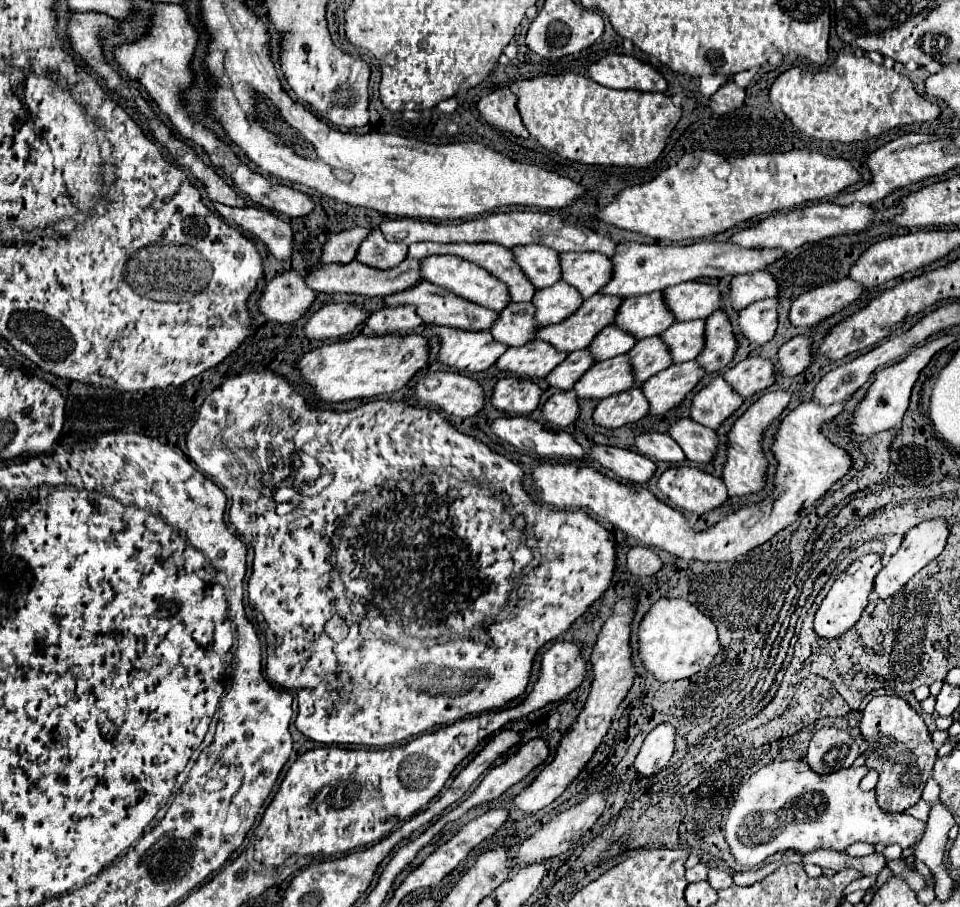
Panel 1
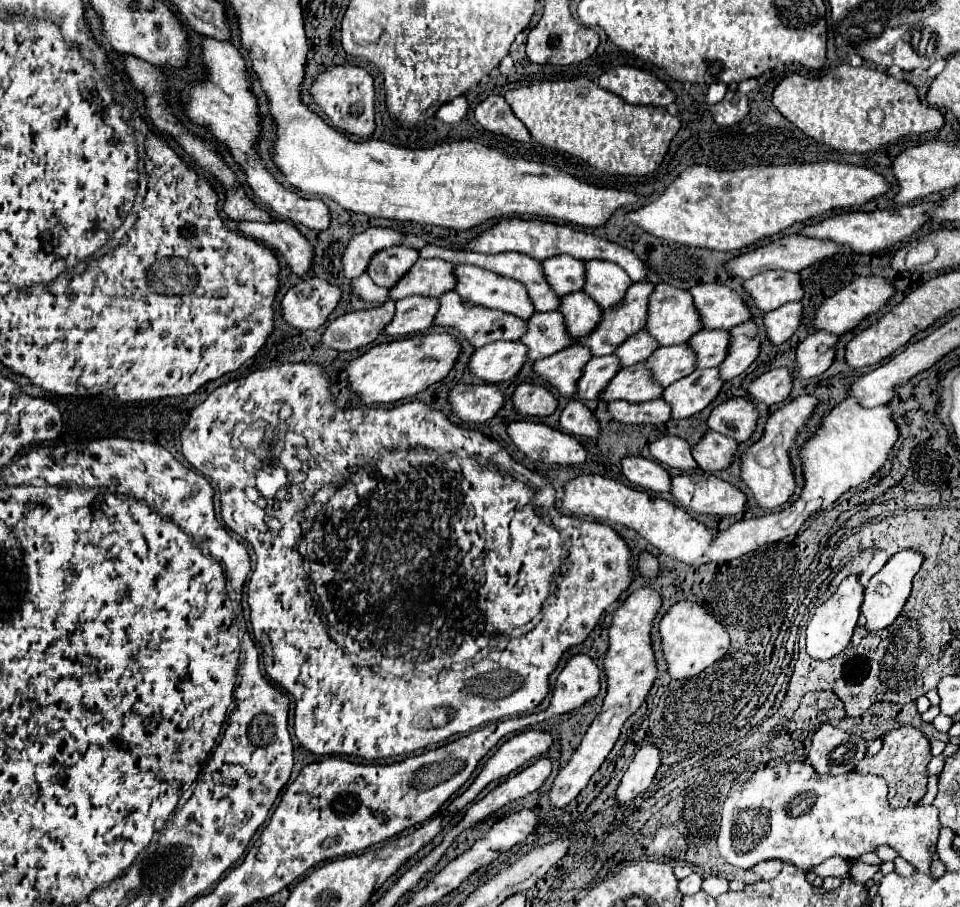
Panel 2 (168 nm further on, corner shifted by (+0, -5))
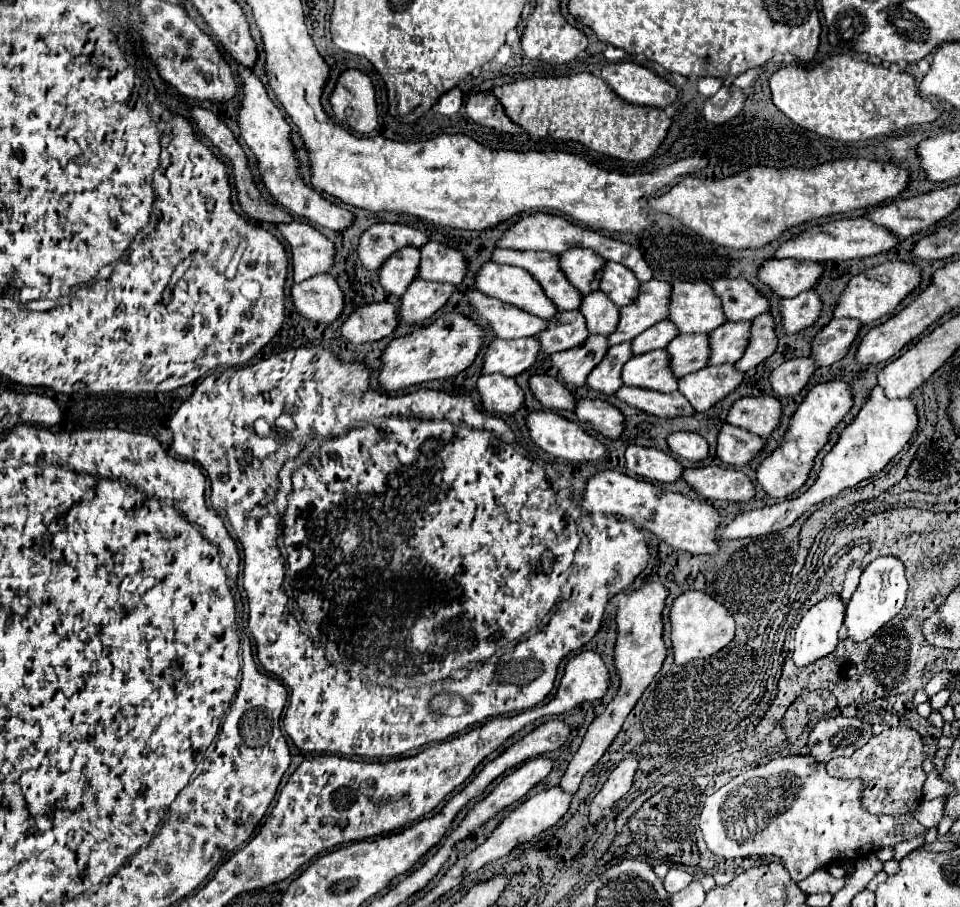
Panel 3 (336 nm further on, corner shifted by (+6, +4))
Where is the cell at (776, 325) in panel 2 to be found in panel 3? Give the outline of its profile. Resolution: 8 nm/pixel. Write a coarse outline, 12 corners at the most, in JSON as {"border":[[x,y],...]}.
{"border":[[813,290],[779,304],[787,334],[811,326],[821,314]]}

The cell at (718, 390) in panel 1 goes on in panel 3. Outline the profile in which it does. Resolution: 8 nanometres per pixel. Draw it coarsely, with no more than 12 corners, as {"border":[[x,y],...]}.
{"border":[[743,396],[725,420],[765,438],[779,426],[775,396]]}

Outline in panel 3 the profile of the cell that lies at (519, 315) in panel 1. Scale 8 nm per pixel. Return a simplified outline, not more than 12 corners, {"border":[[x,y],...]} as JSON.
{"border":[[579,310],[557,312],[535,334],[543,354],[579,346],[589,332]]}

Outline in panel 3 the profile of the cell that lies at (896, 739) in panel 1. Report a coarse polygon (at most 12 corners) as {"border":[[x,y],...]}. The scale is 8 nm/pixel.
{"border":[[887,728],[827,772],[863,778],[863,806],[903,814],[921,802],[925,746]]}

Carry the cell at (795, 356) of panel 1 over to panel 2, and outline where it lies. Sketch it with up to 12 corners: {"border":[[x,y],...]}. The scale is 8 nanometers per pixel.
{"border":[[817,331],[797,349],[797,373],[811,379],[835,359],[839,335]]}

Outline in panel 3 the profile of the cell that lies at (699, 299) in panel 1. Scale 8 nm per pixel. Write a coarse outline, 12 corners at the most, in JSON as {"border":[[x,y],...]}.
{"border":[[743,278],[709,284],[725,318],[753,320],[769,302]]}

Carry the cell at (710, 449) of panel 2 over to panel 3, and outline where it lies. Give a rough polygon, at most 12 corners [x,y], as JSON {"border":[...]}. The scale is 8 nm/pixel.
{"border":[[731,424],[717,434],[717,458],[745,466],[765,440]]}

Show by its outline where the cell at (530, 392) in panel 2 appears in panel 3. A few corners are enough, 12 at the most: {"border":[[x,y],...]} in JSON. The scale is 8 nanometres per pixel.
{"border":[[531,376],[529,390],[545,408],[573,410],[573,394],[551,376]]}

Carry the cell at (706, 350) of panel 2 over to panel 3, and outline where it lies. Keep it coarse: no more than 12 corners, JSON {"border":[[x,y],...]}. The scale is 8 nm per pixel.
{"border":[[725,322],[711,338],[709,364],[743,356],[751,322]]}

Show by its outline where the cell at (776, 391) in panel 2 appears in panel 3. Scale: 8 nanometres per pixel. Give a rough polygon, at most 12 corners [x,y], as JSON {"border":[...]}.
{"border":[[787,360],[769,374],[777,396],[799,394],[815,364]]}

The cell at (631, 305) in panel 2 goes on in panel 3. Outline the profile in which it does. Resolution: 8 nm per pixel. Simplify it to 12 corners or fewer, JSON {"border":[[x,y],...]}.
{"border":[[643,282],[635,302],[619,308],[611,346],[665,320],[669,282]]}

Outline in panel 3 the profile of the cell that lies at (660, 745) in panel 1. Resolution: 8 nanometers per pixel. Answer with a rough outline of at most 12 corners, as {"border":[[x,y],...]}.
{"border":[[641,754],[617,764],[601,792],[593,798],[589,820],[623,798],[633,784]]}

